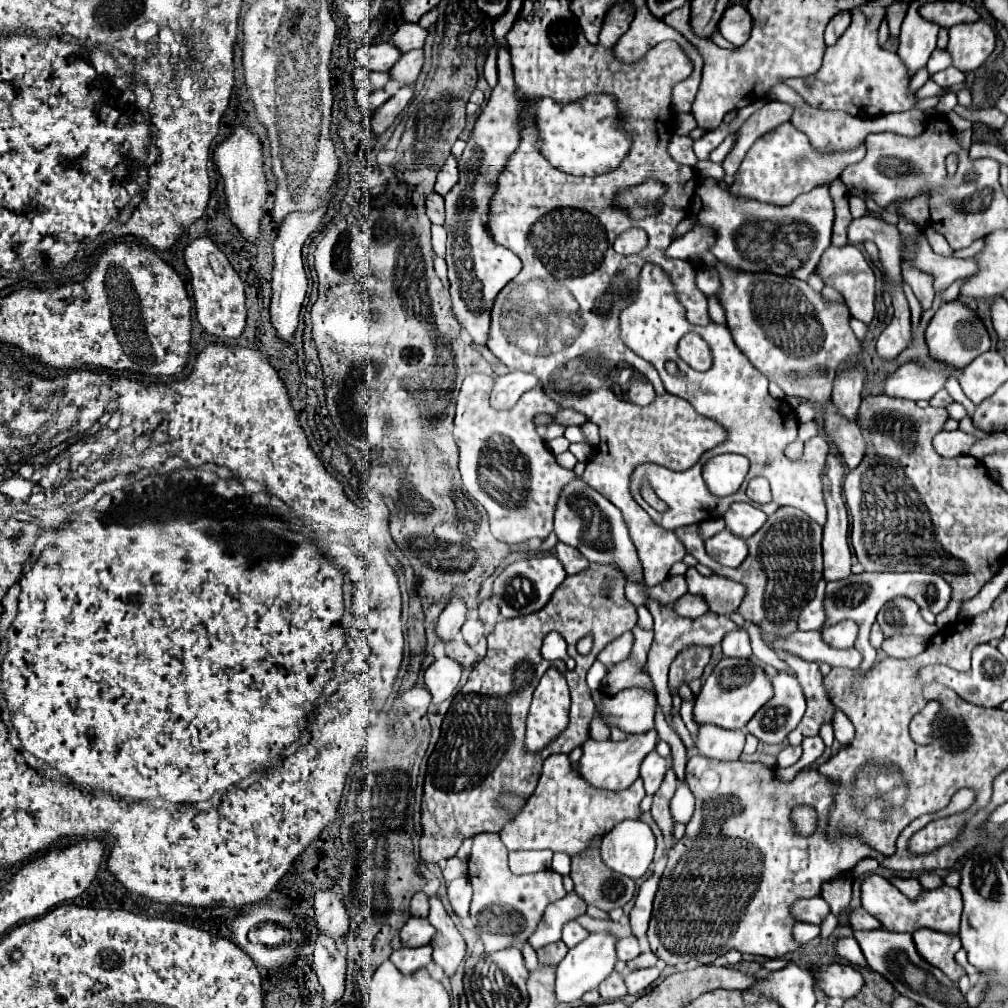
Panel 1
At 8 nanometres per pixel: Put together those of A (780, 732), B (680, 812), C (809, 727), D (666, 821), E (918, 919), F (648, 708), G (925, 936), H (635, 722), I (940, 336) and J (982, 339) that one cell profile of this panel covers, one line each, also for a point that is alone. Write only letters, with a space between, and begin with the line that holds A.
A
B
C
D
E
F H
G
I J

